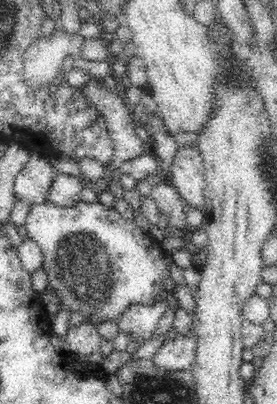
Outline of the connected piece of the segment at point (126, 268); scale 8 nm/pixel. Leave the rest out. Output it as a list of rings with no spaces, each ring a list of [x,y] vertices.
[[[80,201],[70,207],[52,203],[30,205],[25,223],[26,236],[36,241],[44,255],[42,268],[48,275],[48,287],[56,291],[62,309],[82,312],[87,324],[100,325],[104,321],[118,321],[131,305],[153,306],[164,292],[164,278],[169,273],[170,255],[152,235],[142,232],[134,220],[126,220],[114,206]]]

